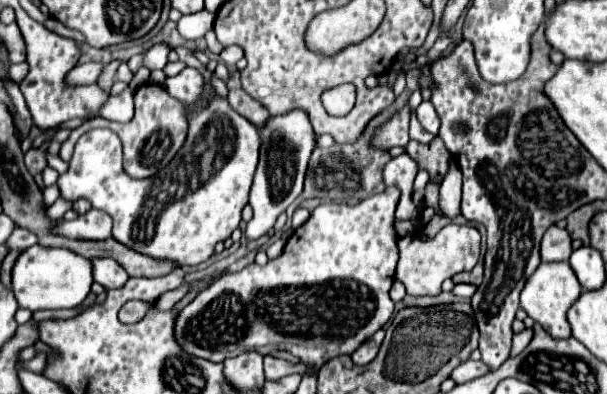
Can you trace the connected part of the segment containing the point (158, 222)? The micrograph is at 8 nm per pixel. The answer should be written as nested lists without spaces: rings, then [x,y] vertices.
[[[213,96],[207,106],[201,110],[189,112],[189,132],[181,150],[175,154],[173,162],[169,162],[155,176],[145,180],[135,180],[125,174],[125,170],[81,170],[81,168],[123,168],[121,140],[109,128],[95,128],[85,132],[75,144],[73,158],[69,162],[69,170],[59,176],[57,186],[61,198],[69,202],[77,202],[77,198],[85,198],[93,208],[107,212],[113,218],[113,238],[123,246],[157,258],[169,260],[183,266],[197,266],[213,256],[217,242],[223,242],[231,236],[231,232],[241,222],[241,210],[249,202],[249,188],[253,182],[253,174],[259,160],[259,130],[251,126],[247,118],[237,114],[223,96]]]

